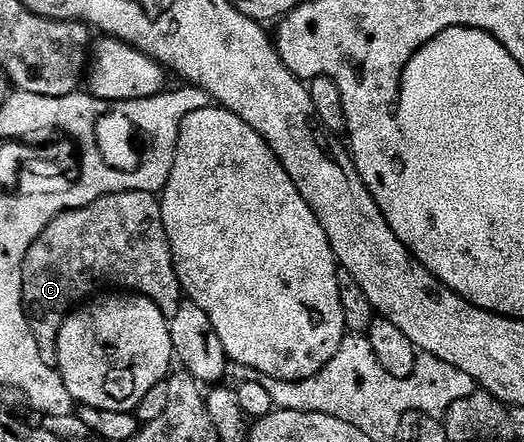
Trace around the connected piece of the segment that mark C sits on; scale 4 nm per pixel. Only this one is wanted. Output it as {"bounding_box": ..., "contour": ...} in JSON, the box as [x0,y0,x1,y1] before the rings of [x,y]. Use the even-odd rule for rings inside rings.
{"bounding_box":[22,191,184,366],"contour":[[[144,191],[113,193],[96,199],[96,203],[88,207],[68,209],[52,219],[52,223],[48,223],[48,227],[44,227],[42,234],[34,240],[32,247],[28,247],[22,273],[23,307],[26,309],[32,334],[36,337],[36,347],[40,347],[44,363],[52,366],[58,364],[58,336],[66,318],[99,291],[129,291],[131,294],[147,297],[149,301],[156,303],[156,307],[160,307],[160,311],[168,319],[174,317],[184,304],[182,285],[174,270],[174,260],[170,254],[162,218],[162,202],[155,194]]]}

